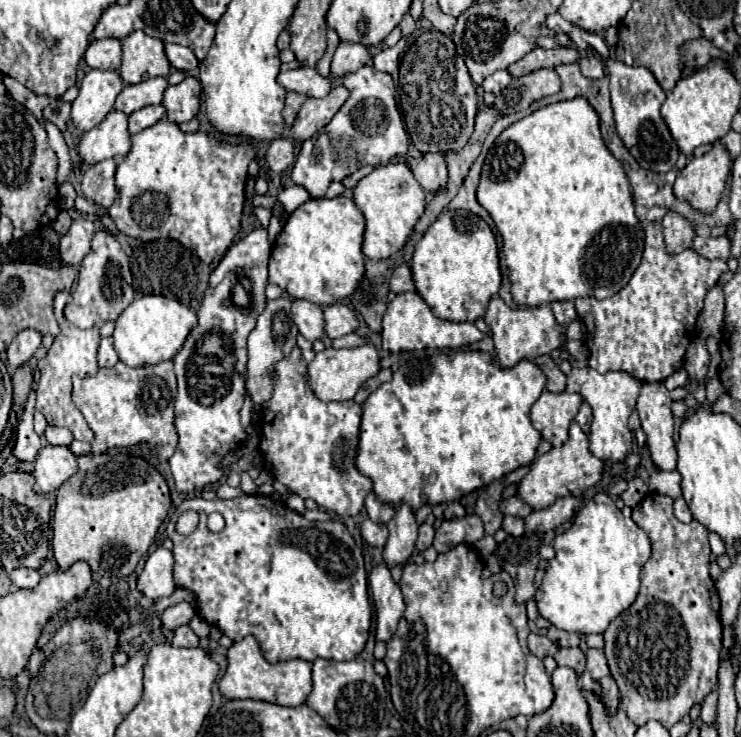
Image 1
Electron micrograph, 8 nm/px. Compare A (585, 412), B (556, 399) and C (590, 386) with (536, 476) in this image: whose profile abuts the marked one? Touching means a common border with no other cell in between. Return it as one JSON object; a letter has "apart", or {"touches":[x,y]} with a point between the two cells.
{"A":{"touches":[580,427]},"B":{"touches":[567,437]},"C":{"touches":[591,452]}}

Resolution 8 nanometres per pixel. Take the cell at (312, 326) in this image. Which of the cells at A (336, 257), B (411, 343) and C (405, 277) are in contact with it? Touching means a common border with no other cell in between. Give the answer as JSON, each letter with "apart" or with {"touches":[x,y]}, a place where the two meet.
{"A":{"touches":[308,300]},"B":"apart","C":"apart"}

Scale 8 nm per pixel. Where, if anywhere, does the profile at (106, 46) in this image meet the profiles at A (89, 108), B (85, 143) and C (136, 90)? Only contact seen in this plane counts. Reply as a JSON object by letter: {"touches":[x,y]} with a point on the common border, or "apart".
{"A":{"touches":[105,70]},"B":"apart","C":"apart"}

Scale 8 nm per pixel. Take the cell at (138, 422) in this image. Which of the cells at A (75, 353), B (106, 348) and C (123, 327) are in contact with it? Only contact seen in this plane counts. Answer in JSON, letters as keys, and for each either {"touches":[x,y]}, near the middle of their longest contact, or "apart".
{"A":{"touches":[77,407]},"B":{"touches":[110,366]},"C":{"touches":[143,365]}}

